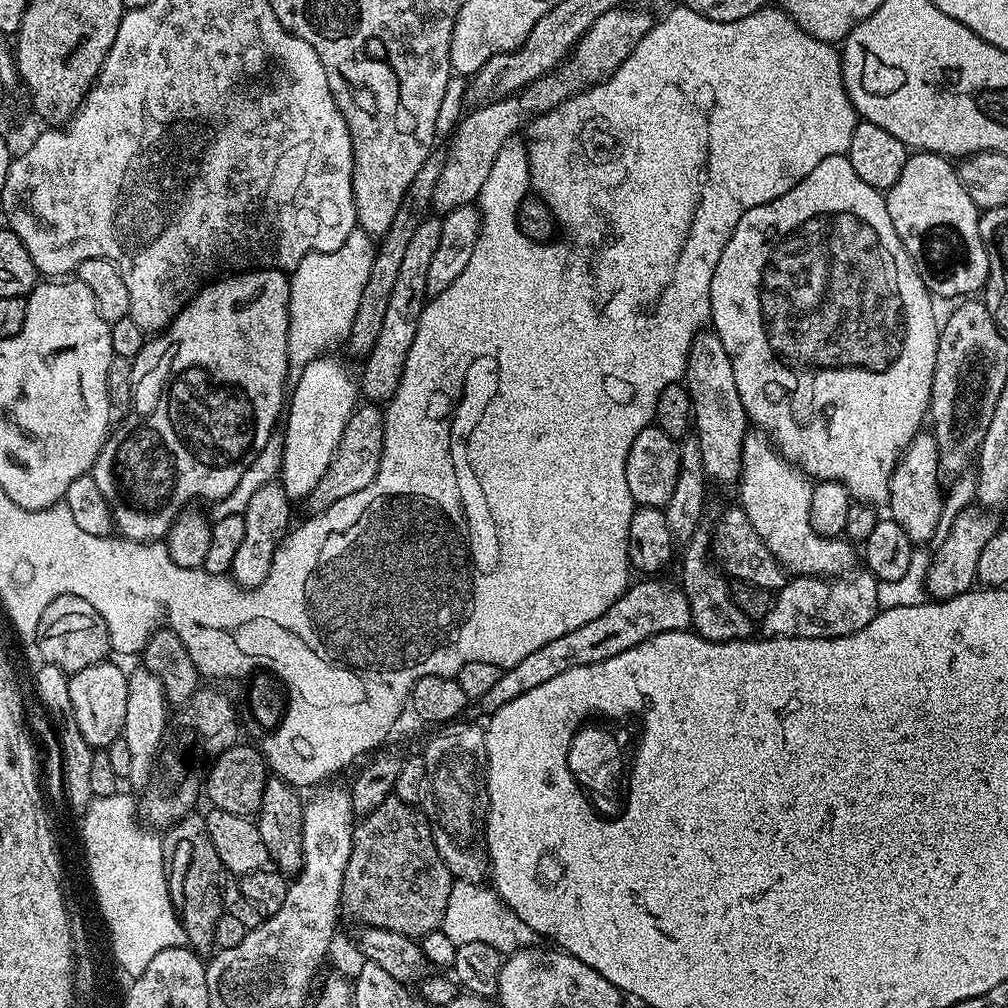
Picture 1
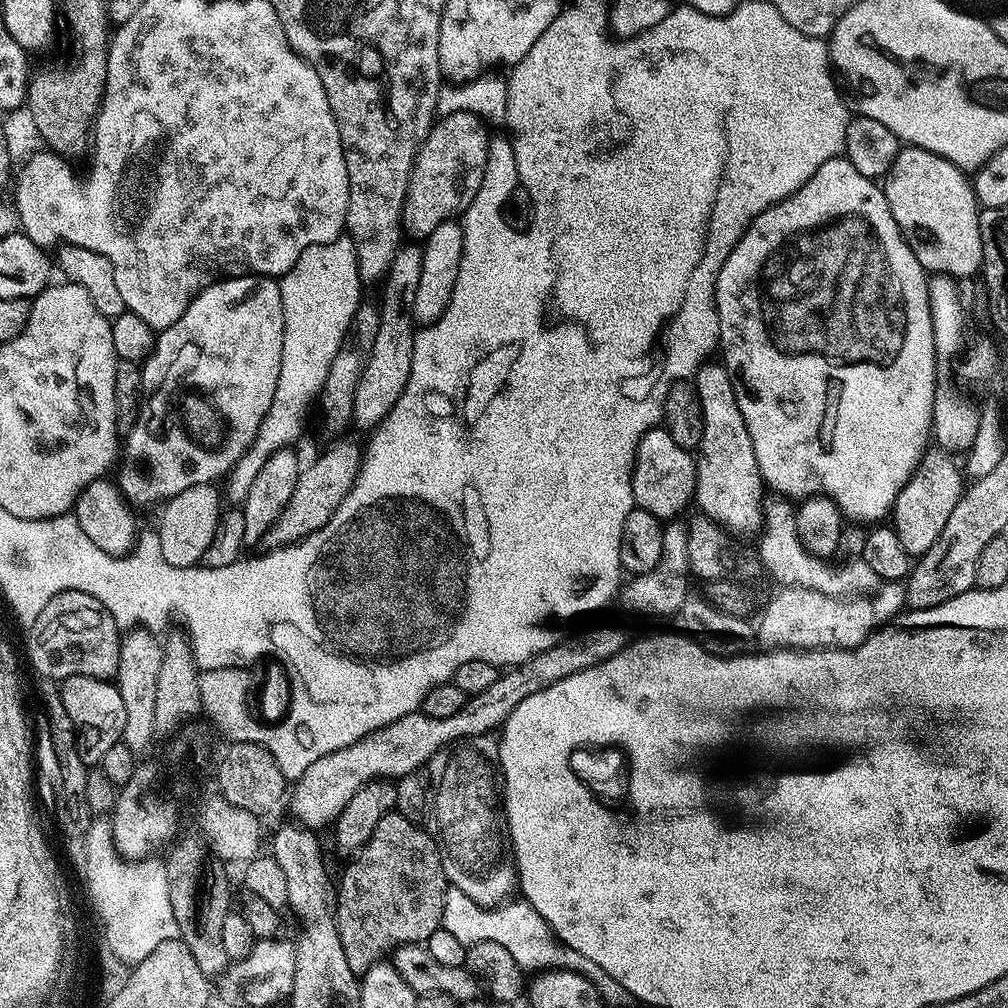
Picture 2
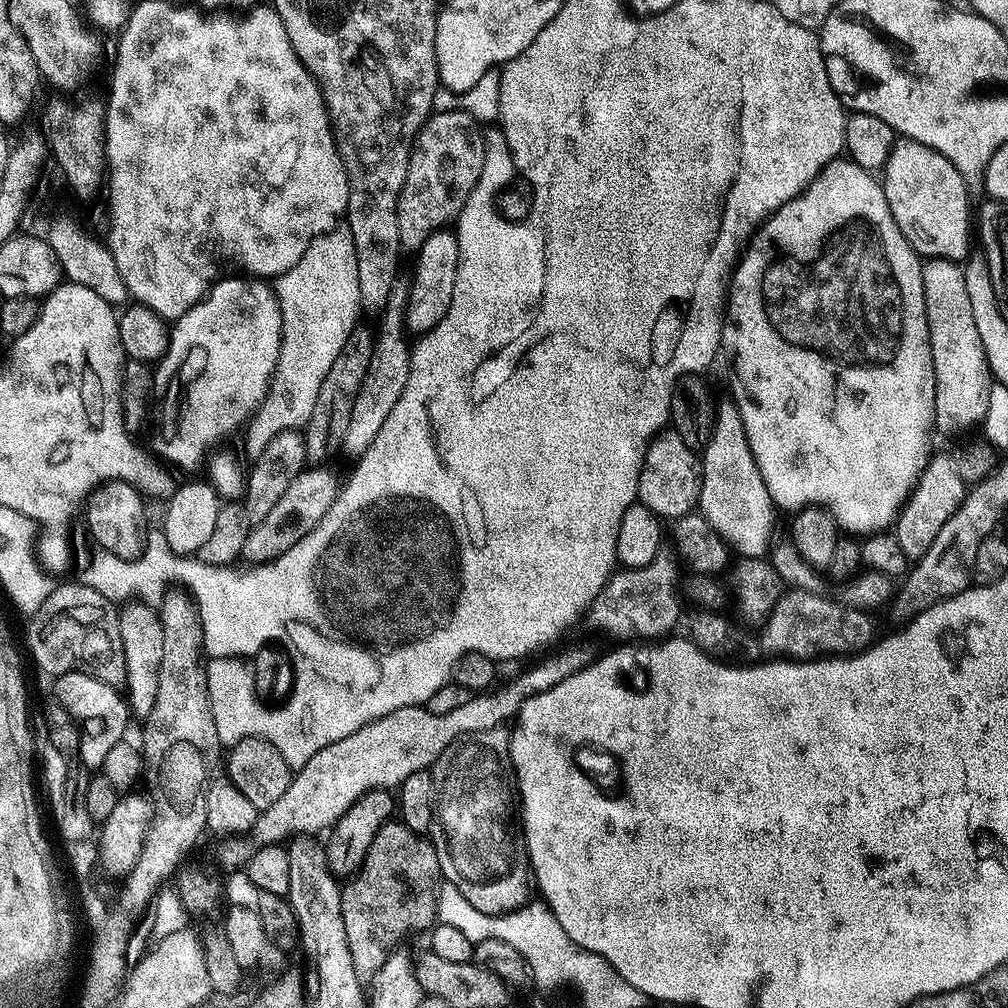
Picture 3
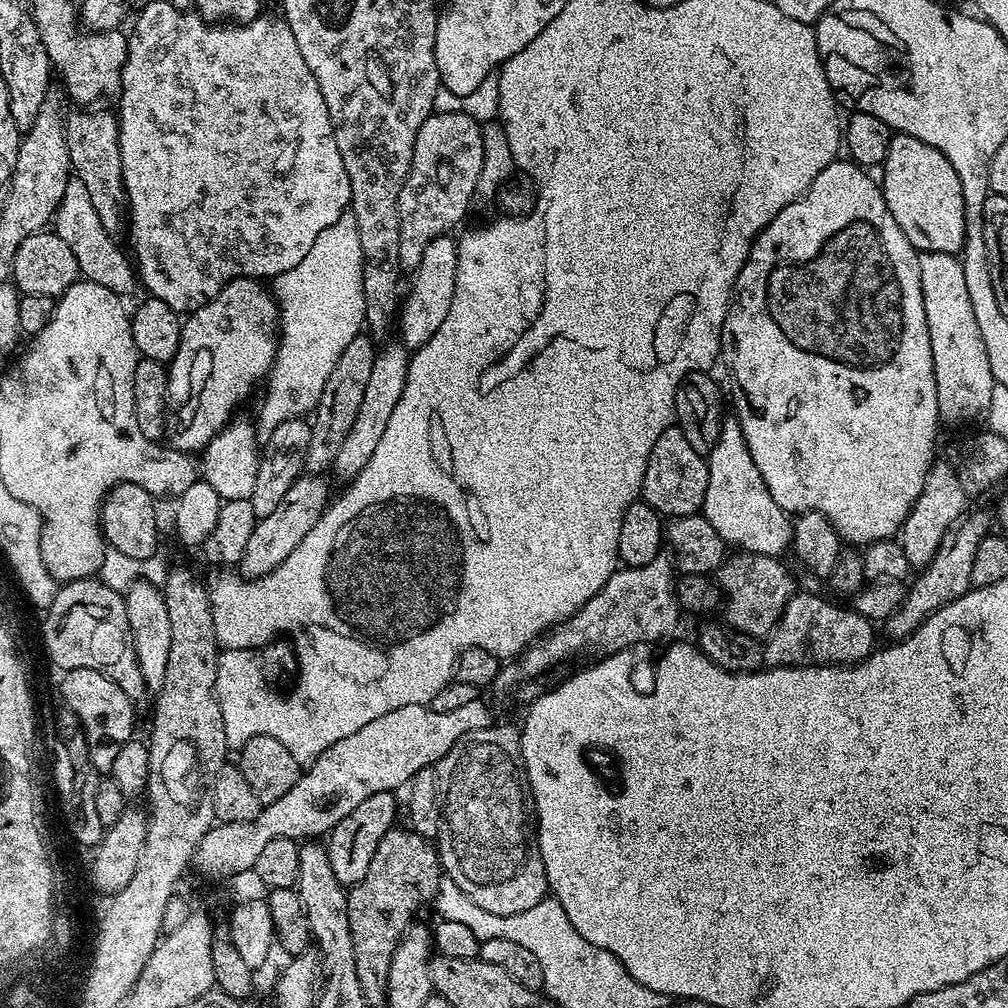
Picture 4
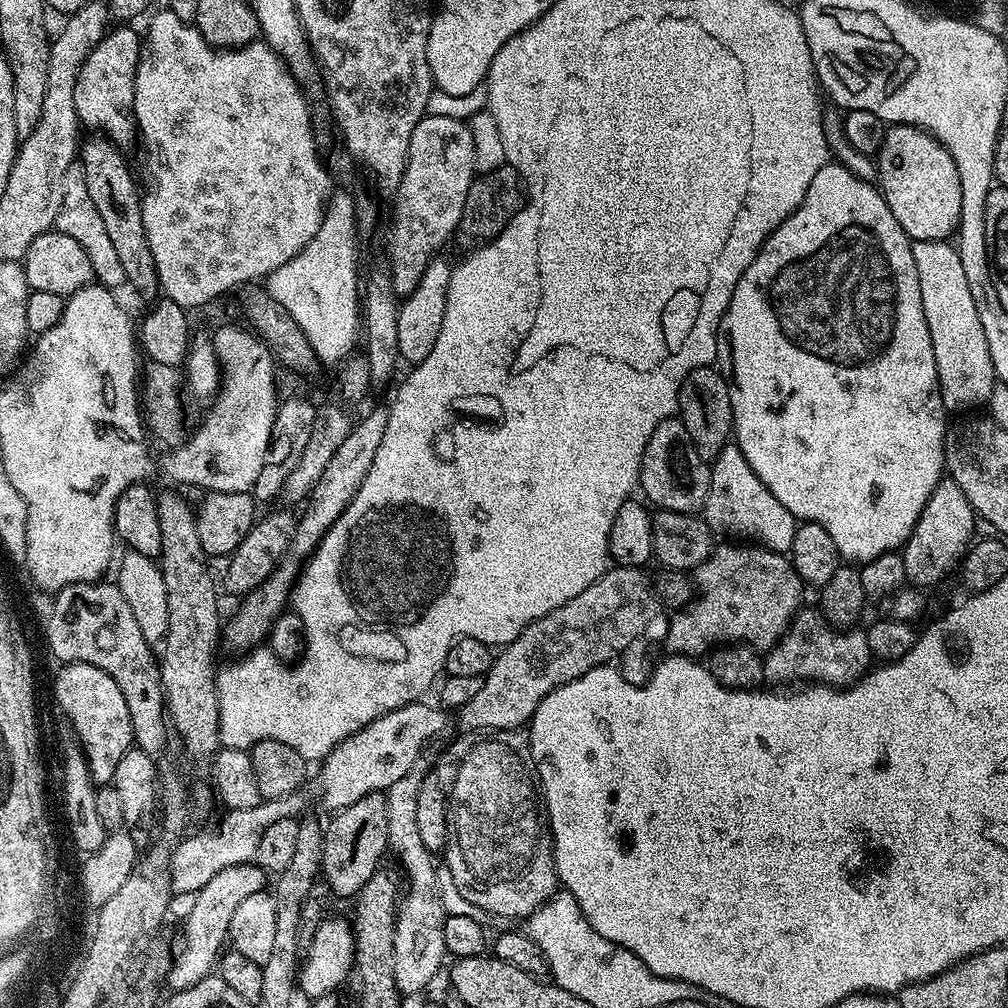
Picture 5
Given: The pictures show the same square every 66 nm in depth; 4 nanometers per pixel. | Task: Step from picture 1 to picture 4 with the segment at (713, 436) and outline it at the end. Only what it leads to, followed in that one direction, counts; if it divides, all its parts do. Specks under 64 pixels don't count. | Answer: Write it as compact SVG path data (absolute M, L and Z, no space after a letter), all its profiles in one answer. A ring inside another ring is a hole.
M726 418L718 434L718 442L708 457L708 481L702 514L718 530L725 545L741 552L753 552L763 556L783 557L792 547L793 521L770 494L742 434L740 421Z

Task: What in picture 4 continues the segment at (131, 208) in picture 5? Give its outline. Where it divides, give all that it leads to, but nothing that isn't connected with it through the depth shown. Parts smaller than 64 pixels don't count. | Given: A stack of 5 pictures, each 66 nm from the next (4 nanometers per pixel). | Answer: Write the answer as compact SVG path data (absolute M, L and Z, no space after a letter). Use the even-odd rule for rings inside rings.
M76 110L64 121L64 145L68 151L71 171L79 180L86 182L90 190L90 202L102 218L102 226L113 234L119 233L126 224L126 208L122 203L122 160L120 158L120 131L115 115L96 110Z

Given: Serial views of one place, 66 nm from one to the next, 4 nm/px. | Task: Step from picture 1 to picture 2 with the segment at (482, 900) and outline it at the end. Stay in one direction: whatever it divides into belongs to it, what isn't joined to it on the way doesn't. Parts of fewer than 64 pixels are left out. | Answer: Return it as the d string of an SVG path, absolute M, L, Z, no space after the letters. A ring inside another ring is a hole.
M449 887L446 894L446 902L442 910L442 926L458 938L458 942L469 945L474 942L498 942L498 946L506 946L510 954L514 954L514 962L518 962L521 970L536 968L532 970L567 970L569 972L578 972L581 976L592 981L597 988L605 1005L629 1003L630 997L626 989L614 978L606 974L590 958L582 958L570 946L566 946L561 940L556 939L556 933L551 926L537 914L530 905L523 902L505 902L499 906L486 908L474 898L466 898L462 890Z

